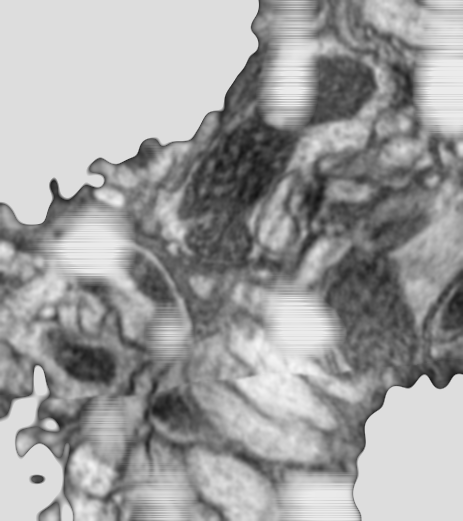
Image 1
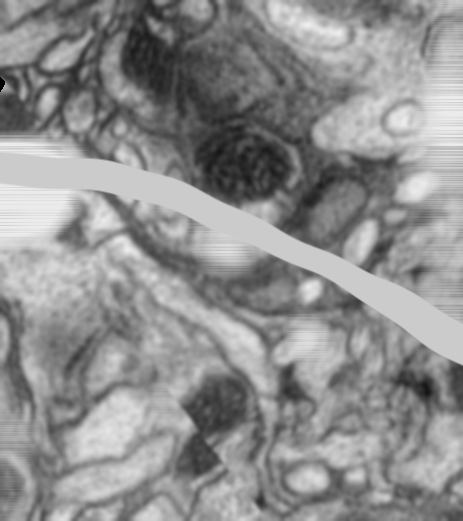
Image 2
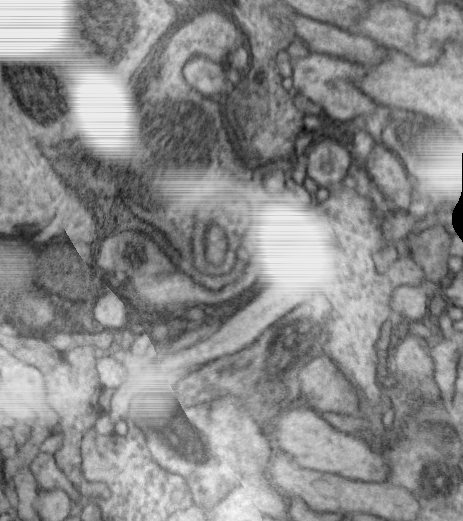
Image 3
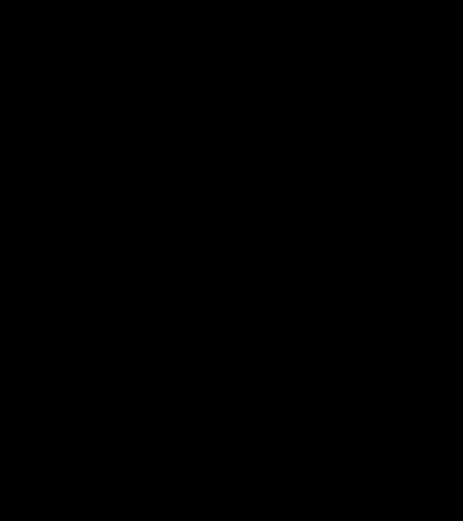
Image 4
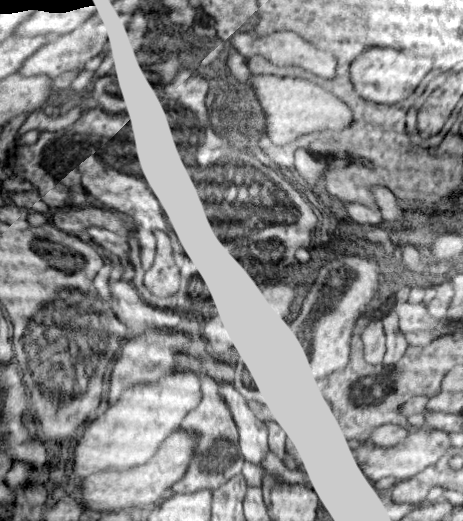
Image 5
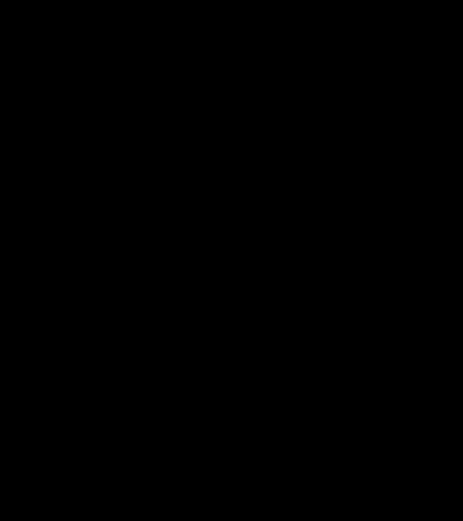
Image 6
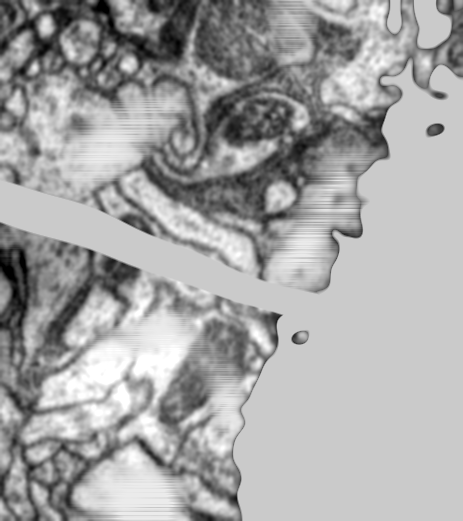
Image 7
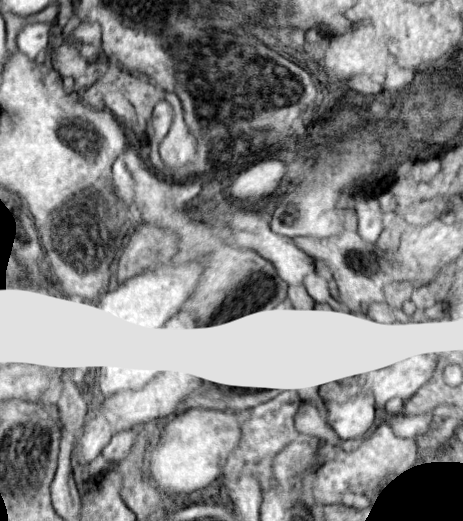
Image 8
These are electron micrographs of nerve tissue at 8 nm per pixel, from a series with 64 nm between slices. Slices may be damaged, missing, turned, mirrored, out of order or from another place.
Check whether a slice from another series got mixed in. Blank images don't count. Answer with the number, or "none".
none

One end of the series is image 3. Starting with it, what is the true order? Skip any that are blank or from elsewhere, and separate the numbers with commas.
3, 7, 2, 8, 5, 1

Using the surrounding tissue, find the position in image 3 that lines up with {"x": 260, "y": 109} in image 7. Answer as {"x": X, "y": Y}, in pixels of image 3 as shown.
{"x": 139, "y": 242}

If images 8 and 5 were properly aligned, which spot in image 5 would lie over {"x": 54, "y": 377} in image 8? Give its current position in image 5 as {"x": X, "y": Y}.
{"x": 13, "y": 453}

